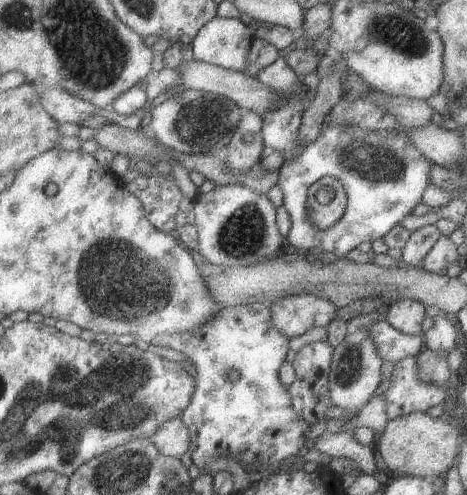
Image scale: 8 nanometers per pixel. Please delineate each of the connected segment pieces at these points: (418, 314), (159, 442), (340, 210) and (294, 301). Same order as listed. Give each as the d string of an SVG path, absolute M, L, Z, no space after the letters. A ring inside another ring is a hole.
M405 299L393 306L387 308L387 320L395 327L401 330L403 334L417 336L423 334L421 324L427 318L425 306L422 302Z
M181 417L167 420L150 439L163 454L170 457L181 458L183 454L190 452L190 430Z
M325 176L320 178L309 189L307 199L307 218L317 230L329 230L343 218L348 207L348 192L339 178ZM321 188L332 188L334 197L331 202L321 204L317 200L317 192Z
M295 295L270 305L273 324L289 338L303 336L315 327L328 327L337 318L338 308L326 298Z

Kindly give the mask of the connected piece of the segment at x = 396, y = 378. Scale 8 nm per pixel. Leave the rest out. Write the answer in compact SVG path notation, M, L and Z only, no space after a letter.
M411 356L396 362L391 378L385 383L389 420L414 412L427 412L447 398L447 390L437 384L427 384L419 376L418 357Z

